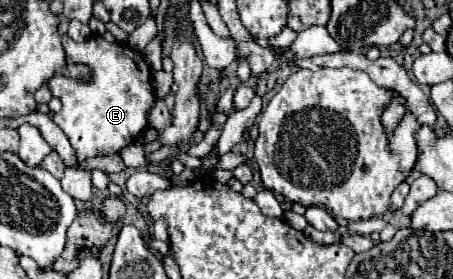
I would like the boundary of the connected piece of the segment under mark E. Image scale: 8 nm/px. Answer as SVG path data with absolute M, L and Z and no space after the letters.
M62 36L62 46L72 62L84 62L92 70L90 82L54 76L48 82L52 96L62 100L62 110L54 114L54 122L64 130L78 160L92 156L116 154L124 146L136 142L148 126L148 110L154 106L152 72L138 50L126 44L110 44L102 36L88 38L78 44L70 36Z

